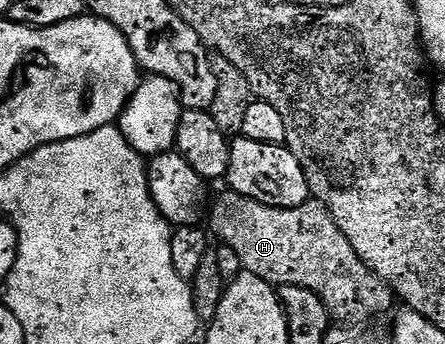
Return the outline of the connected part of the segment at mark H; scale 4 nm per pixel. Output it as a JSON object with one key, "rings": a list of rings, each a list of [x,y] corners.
{"rings":[[[227,190],[214,203],[214,208],[209,208],[209,230],[222,238],[221,242],[230,247],[240,257],[242,270],[252,273],[263,279],[265,283],[275,288],[296,285],[304,289],[312,289],[324,301],[324,305],[330,310],[331,316],[342,325],[358,325],[354,323],[366,323],[373,315],[382,315],[393,303],[396,296],[390,290],[390,286],[384,280],[375,275],[360,261],[356,249],[344,237],[344,233],[336,225],[336,221],[330,215],[322,203],[307,201],[299,207],[269,207],[258,203],[254,199],[246,199],[235,191]]]}

